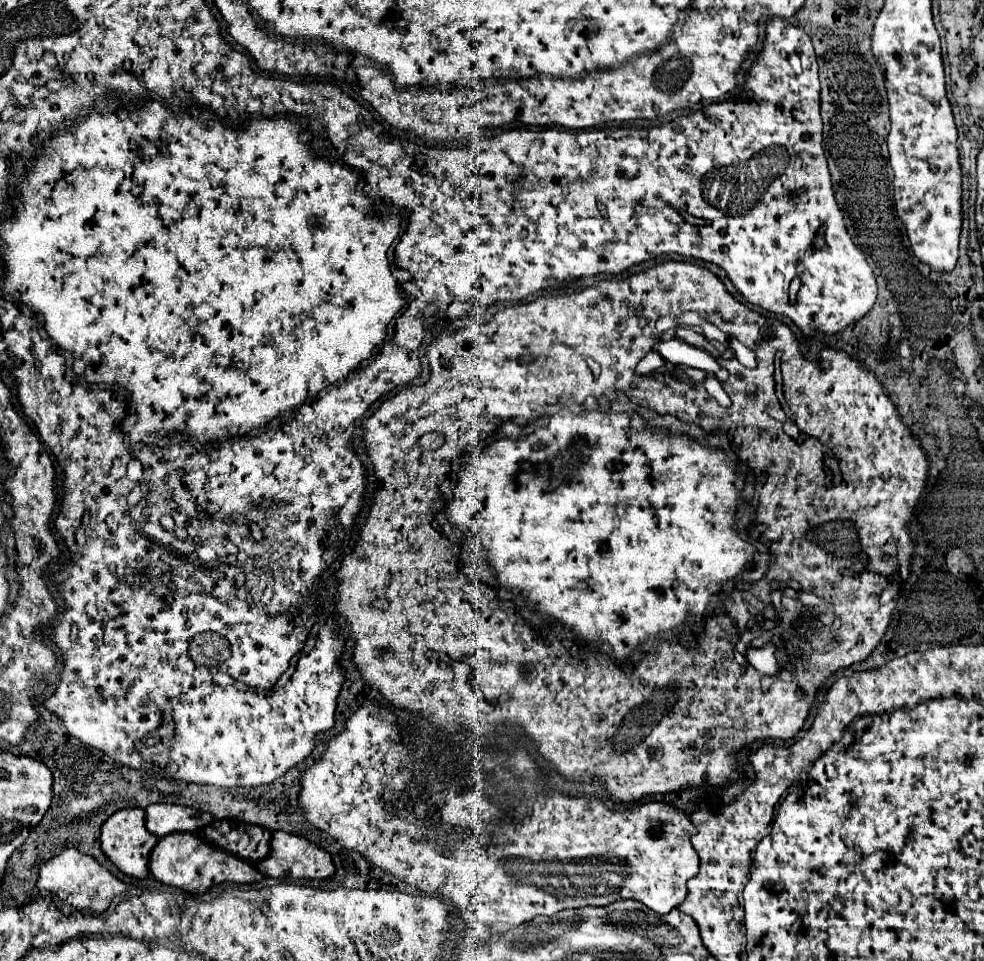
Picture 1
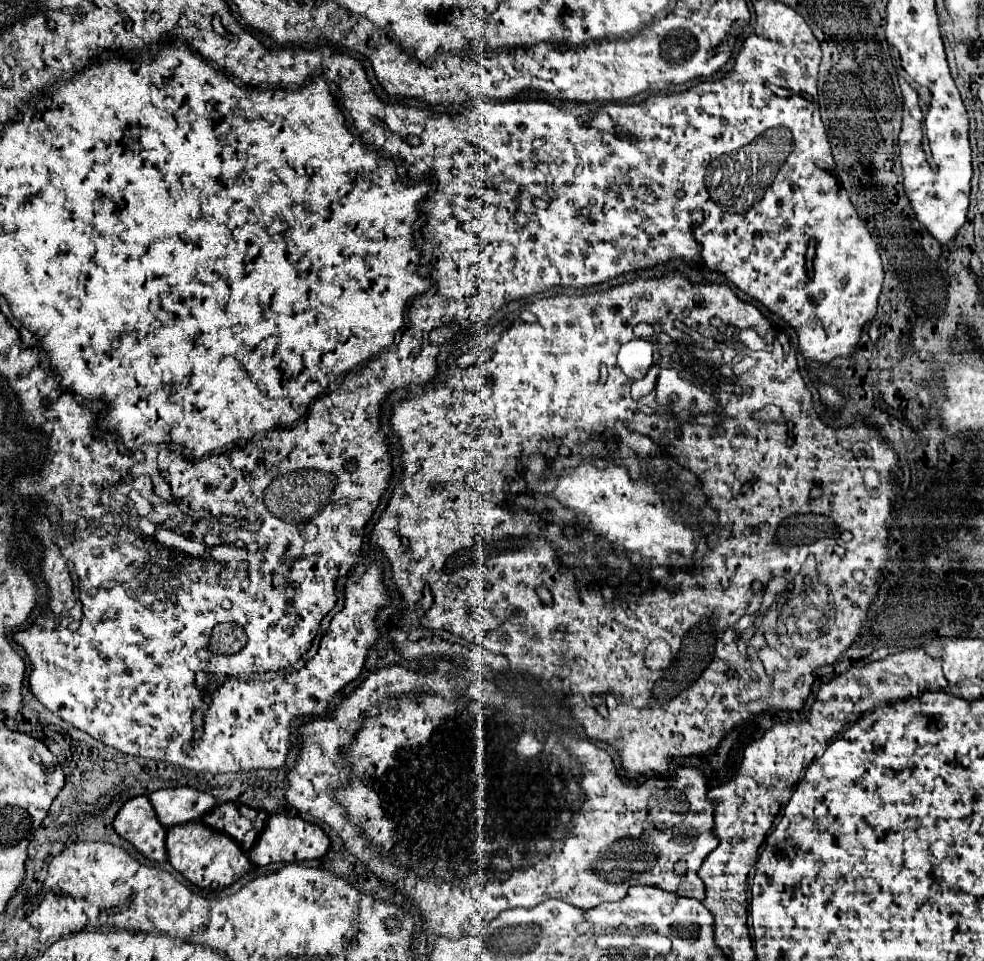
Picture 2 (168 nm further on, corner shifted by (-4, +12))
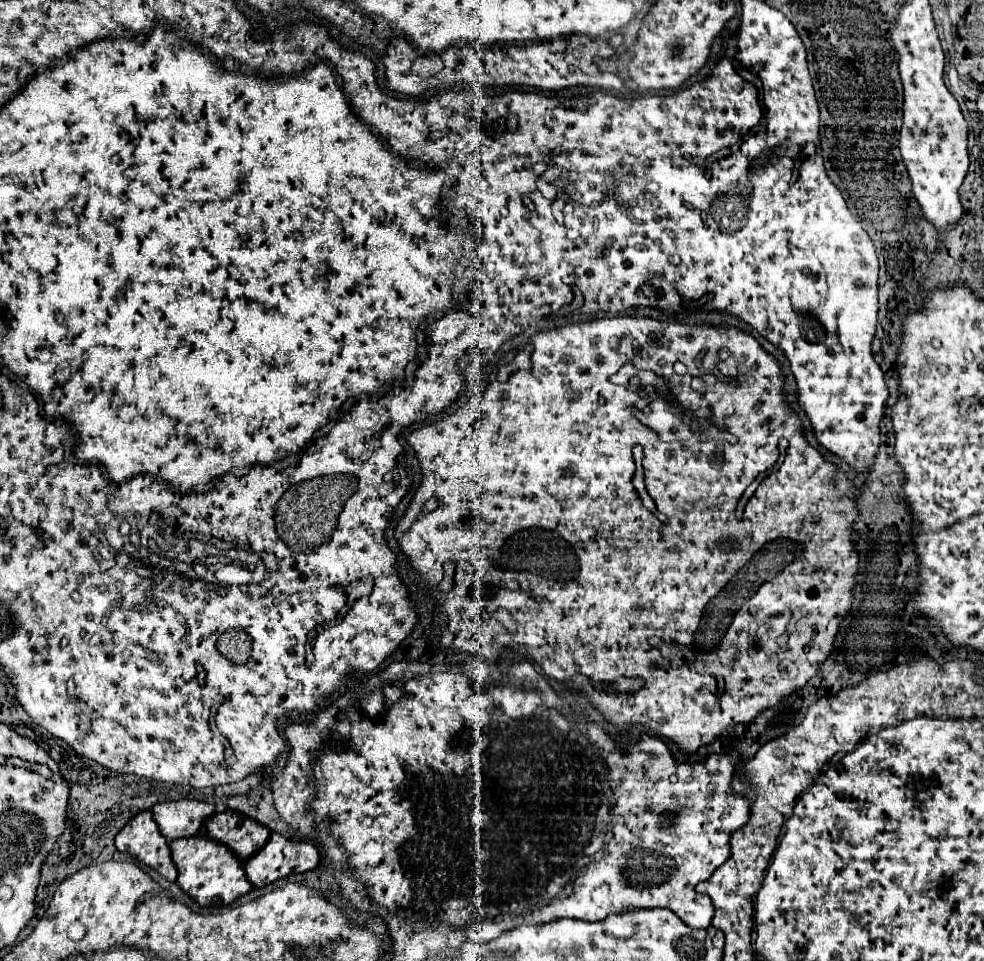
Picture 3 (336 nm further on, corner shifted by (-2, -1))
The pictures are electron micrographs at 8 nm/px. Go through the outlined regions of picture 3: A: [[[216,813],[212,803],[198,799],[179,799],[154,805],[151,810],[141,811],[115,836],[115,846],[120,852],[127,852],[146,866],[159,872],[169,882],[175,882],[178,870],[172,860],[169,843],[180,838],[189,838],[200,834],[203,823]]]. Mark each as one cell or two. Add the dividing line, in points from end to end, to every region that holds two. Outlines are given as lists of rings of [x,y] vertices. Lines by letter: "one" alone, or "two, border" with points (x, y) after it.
A: two, border (151, 810), (159, 832), (169, 842)

